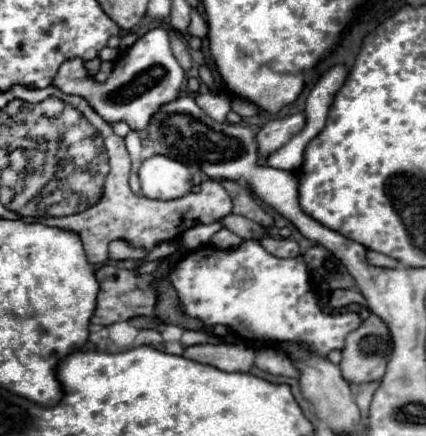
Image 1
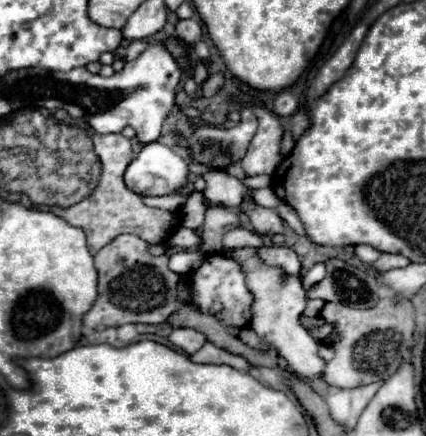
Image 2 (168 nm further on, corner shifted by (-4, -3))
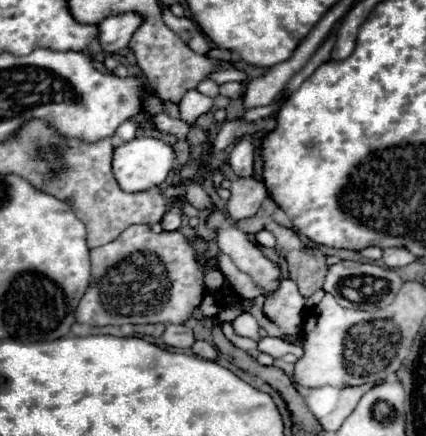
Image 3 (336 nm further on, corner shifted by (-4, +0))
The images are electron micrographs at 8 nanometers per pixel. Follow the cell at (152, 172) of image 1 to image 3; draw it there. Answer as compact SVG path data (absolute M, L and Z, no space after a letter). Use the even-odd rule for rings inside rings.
M139 136L125 144L115 146L111 166L113 166L115 180L123 192L143 192L159 186L173 170L173 162L175 162L175 152L167 142L151 136Z

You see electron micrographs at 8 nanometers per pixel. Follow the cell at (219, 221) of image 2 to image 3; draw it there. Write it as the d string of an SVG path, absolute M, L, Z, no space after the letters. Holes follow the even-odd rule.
M187 178L187 180L181 180L181 182L185 184L185 196L187 196L187 200L189 200L195 208L199 208L199 210L203 210L203 208L211 210L211 208L213 208L209 194L207 194L195 180Z

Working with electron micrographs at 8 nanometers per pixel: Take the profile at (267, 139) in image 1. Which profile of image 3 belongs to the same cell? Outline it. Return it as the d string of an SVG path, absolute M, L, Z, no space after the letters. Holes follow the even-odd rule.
M241 138L229 154L229 166L237 176L251 176L253 174L253 160L255 160L255 146L251 138Z

